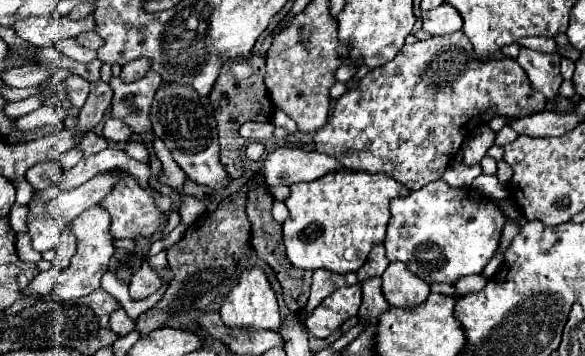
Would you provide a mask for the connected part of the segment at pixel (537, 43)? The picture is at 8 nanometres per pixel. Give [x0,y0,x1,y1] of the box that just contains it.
[516,38,556,52]

